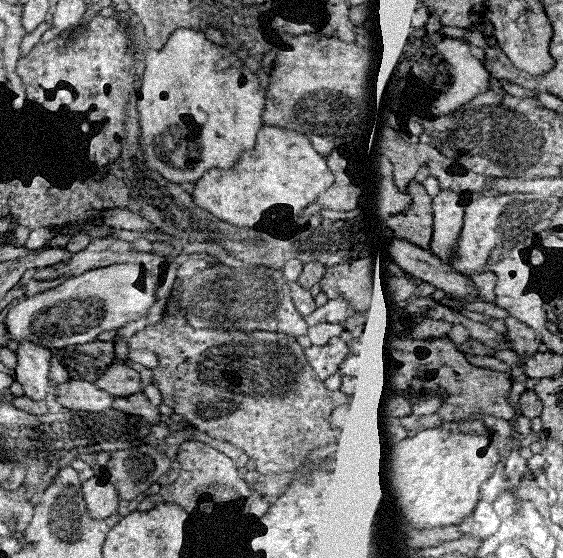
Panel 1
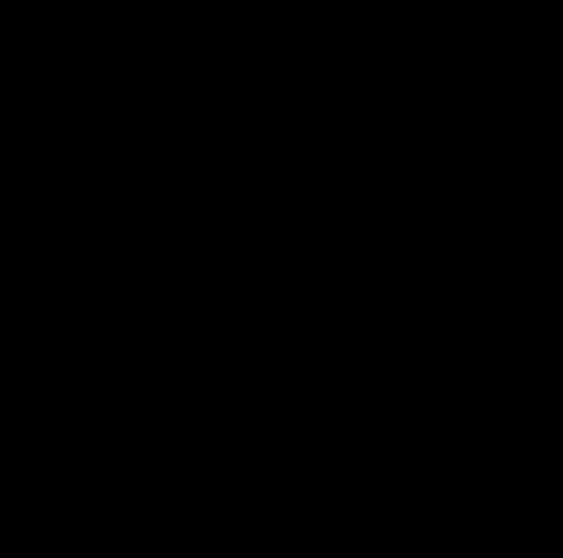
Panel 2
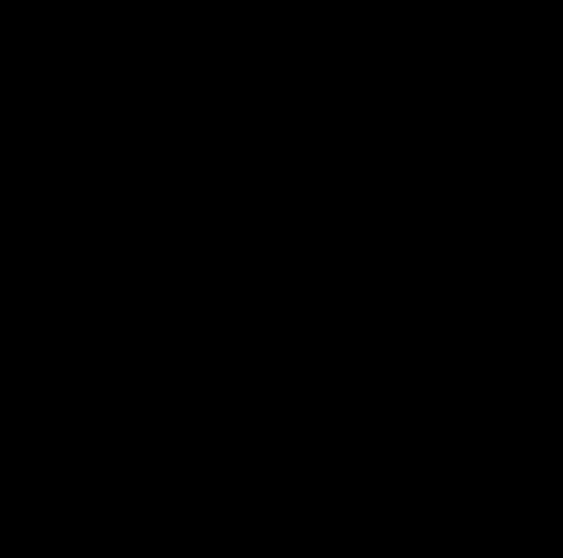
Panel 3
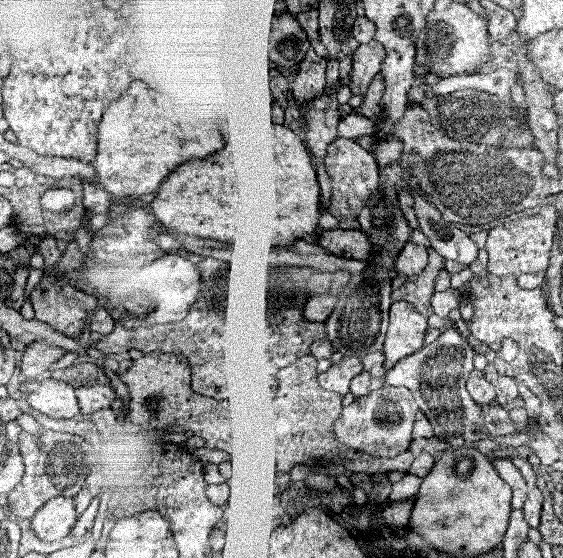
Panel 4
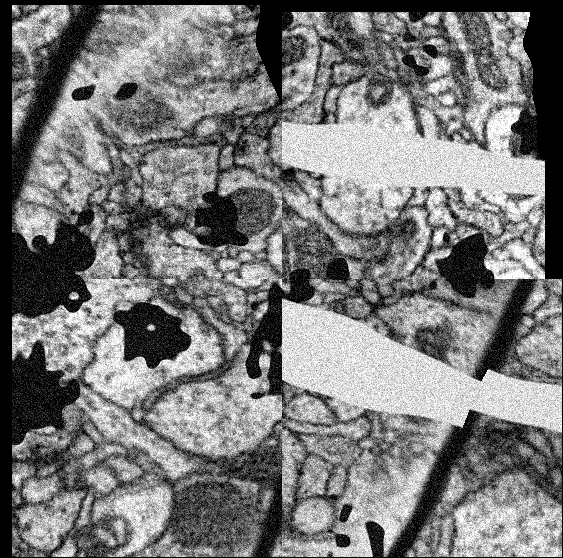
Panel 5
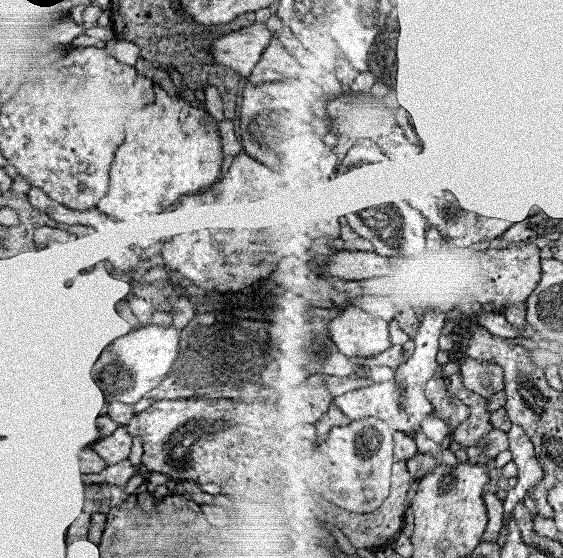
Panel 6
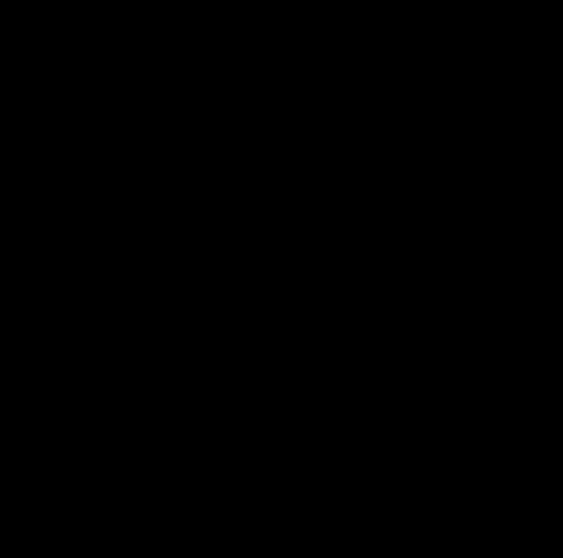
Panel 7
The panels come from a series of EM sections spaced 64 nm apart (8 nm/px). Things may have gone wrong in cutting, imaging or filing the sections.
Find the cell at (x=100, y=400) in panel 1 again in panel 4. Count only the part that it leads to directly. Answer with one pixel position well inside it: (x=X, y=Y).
(x=57, y=399)

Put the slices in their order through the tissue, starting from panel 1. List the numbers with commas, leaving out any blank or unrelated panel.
1, 6, 5, 4

